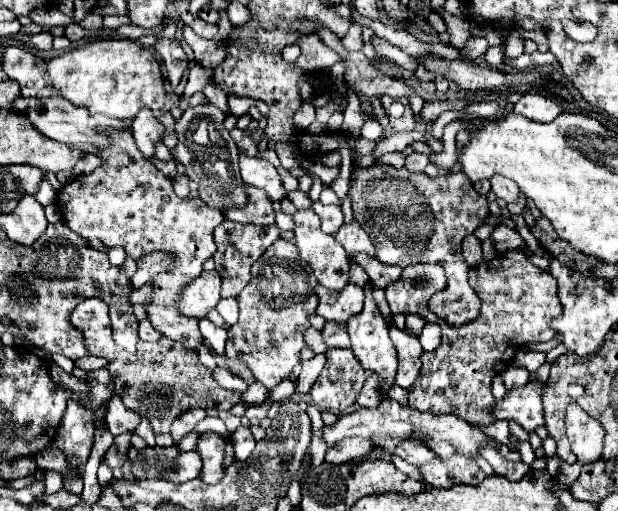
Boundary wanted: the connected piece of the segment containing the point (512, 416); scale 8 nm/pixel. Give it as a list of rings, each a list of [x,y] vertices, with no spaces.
[[[529,380],[525,386],[507,390],[503,400],[495,400],[491,406],[491,414],[495,420],[515,420],[527,432],[543,426],[543,408],[541,408],[543,384],[537,380]]]

